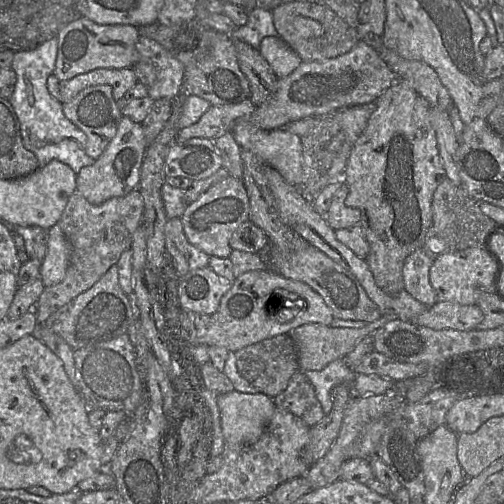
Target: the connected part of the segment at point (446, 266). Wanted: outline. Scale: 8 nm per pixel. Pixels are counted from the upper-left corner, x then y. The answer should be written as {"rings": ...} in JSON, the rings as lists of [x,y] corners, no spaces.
{"rings":[[[472,247],[438,256],[430,268],[429,281],[438,301],[469,306],[475,305],[483,293],[489,292],[494,272],[495,263],[488,253],[481,247]]]}

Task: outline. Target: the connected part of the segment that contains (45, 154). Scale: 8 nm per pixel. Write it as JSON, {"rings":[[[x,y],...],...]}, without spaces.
{"rings":[[[54,37],[34,50],[14,53],[11,68],[16,73],[16,85],[8,100],[19,120],[23,145],[36,156],[39,167],[51,160],[59,160],[77,174],[81,168],[92,165],[95,160],[85,152],[86,134],[64,115],[63,104],[48,91],[47,79],[54,71],[57,50],[58,39]]]}

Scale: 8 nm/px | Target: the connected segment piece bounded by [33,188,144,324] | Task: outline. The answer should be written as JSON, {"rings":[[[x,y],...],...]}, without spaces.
{"rings":[[[137,188],[99,205],[89,203],[77,190],[71,194],[57,222],[70,246],[68,267],[64,279],[45,287],[33,307],[37,324],[44,323],[56,310],[93,286],[118,262],[121,254],[130,248],[133,236],[143,222],[143,212],[144,202]]]}

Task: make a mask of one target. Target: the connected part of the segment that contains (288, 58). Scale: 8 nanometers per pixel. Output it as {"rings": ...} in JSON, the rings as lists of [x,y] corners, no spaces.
{"rings":[[[279,36],[264,37],[258,51],[278,78],[288,76],[302,62],[299,55]]]}

